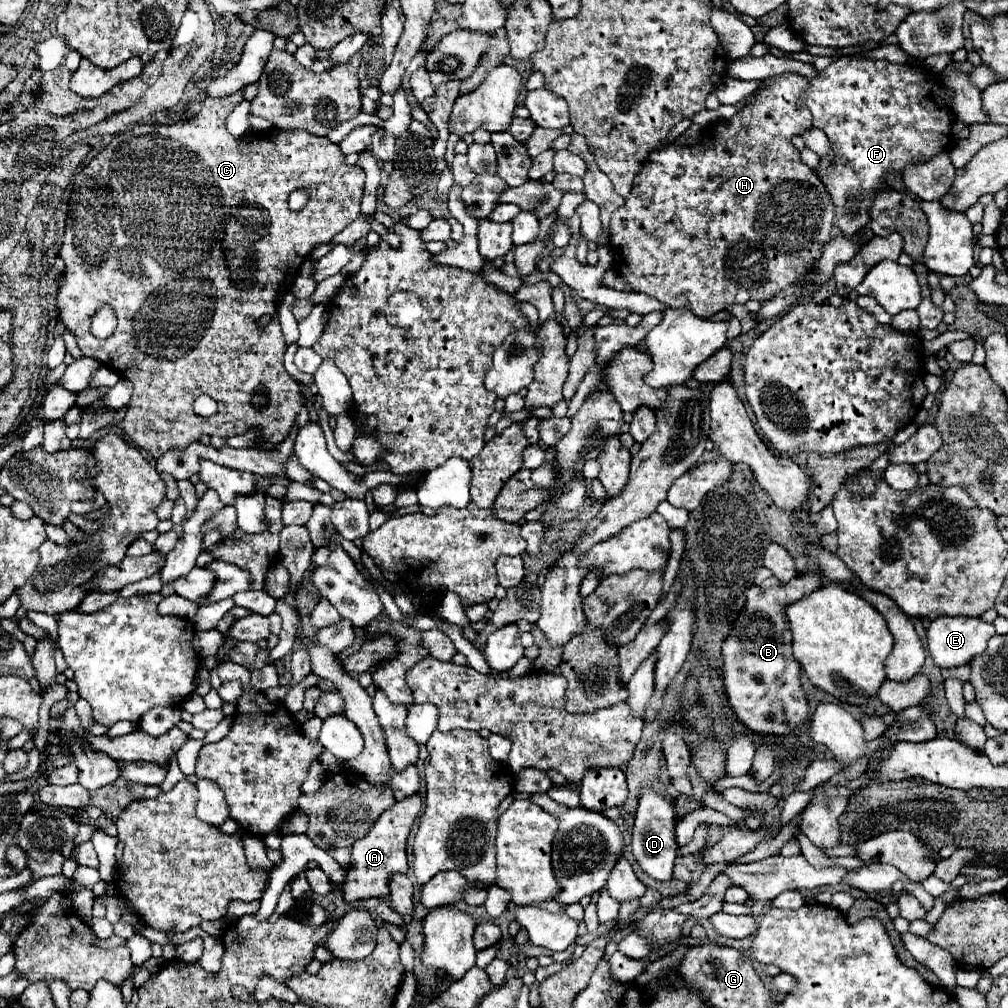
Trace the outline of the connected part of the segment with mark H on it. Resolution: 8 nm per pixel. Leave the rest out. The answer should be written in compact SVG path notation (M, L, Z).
M783 73L771 81L763 91L751 97L751 101L729 121L719 121L713 125L713 135L706 132L702 141L690 145L694 147L681 147L681 145L667 145L657 151L651 151L649 161L641 165L641 171L637 173L637 179L633 181L633 191L623 207L619 207L611 217L611 255L613 255L613 269L625 277L629 285L633 285L633 291L641 291L647 295L653 295L661 303L671 305L673 309L689 307L697 317L711 317L717 311L723 311L727 305L733 303L745 303L749 299L771 299L777 291L783 291L785 287L793 285L797 277L805 275L811 265L821 257L821 247L829 241L831 235L831 221L833 221L833 207L829 207L829 195L825 195L825 187L821 187L821 181L817 175L813 175L813 169L801 163L799 151L793 147L791 137L801 135L801 131L811 129L811 115L809 111L797 107L797 99L801 97L801 91L809 85L807 77L801 77L797 73Z

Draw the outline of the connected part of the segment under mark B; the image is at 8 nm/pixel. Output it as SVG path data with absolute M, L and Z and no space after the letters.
M801 573L793 577L789 583L781 583L775 577L769 577L761 585L753 585L747 591L745 611L741 613L741 619L733 625L733 631L729 633L729 639L725 639L725 645L723 645L723 661L725 661L723 681L725 681L729 705L733 707L739 721L751 731L781 735L801 727L807 721L809 707L807 707L807 699L803 695L803 687L799 679L801 665L791 655L791 631L785 619L785 607L801 599L803 595L815 591L819 585L821 585L821 575Z

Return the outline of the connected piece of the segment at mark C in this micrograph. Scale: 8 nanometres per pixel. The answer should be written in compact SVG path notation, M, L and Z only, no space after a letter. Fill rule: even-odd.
M243 91L237 95L229 95L225 99L205 99L203 107L199 111L199 115L187 119L187 121L179 121L173 125L163 125L163 123L129 123L129 111L123 109L119 111L121 117L107 117L103 121L99 121L99 139L101 143L107 143L107 147L103 151L99 151L99 155L87 165L85 175L89 177L89 185L87 189L81 193L77 187L77 179L73 179L73 197L69 199L67 207L65 207L65 219L59 225L61 227L61 261L65 263L65 271L63 271L63 281L57 293L57 313L59 313L59 321L65 325L67 331L71 331L77 339L77 345L81 349L81 353L85 357L97 359L99 363L103 363L105 367L119 371L121 377L129 379L133 383L133 395L129 399L129 403L125 405L125 419L121 423L123 433L141 449L145 449L147 453L151 453L155 459L161 457L165 451L173 449L173 447L187 447L191 441L197 441L201 435L219 435L219 437L233 437L233 435L243 435L245 431L257 427L261 431L261 437L271 445L277 447L279 443L285 441L285 437L289 435L289 429L297 417L297 413L301 411L301 395L299 395L299 385L295 383L295 379L285 371L283 367L283 355L285 355L285 341L283 341L283 333L279 327L279 321L275 317L277 307L281 303L283 291L287 293L293 279L299 273L301 263L305 261L307 253L313 251L313 247L327 243L333 239L333 235L337 235L339 231L343 231L343 227L347 227L357 215L359 215L359 205L361 205L361 197L363 197L363 183L365 183L365 173L361 171L361 167L347 165L345 155L341 153L339 145L333 145L327 137L317 137L317 135L309 135L307 131L271 131L271 133L249 133L243 135L239 139L235 139L227 127L225 127L225 119L227 115L233 111L233 107L237 103L243 101ZM153 125L157 125L157 129L161 129L161 137L155 143L155 133L153 133ZM135 135L143 135L143 145L141 147L133 147L135 145ZM107 187L117 187L117 191L113 191L113 199L111 201L97 201L97 197L105 197ZM297 189L305 189L309 193L309 201L301 211L291 211L287 205L287 199L291 192ZM227 225L237 227L237 277L233 277L233 271L227 265L225 259L225 251L223 251L223 239L227 233ZM195 299L213 299L215 305L195 305ZM101 305L111 305L115 309L117 315L117 327L115 333L107 339L97 339L91 335L91 317L97 313L97 309ZM261 315L271 315L271 321L265 327L259 327L259 319ZM259 385L267 387L267 395L269 395L269 407L263 411L257 411L251 403L251 397L255 393L255 389ZM207 393L209 397L213 397L219 405L219 411L211 417L199 417L193 413L193 401L197 395Z

